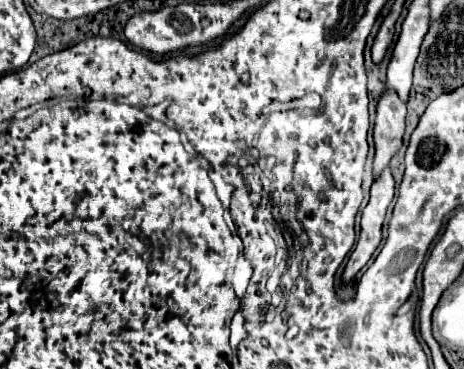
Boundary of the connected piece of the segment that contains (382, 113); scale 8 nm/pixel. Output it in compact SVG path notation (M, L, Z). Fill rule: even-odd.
M386 88L376 104L374 176L378 176L378 172L382 172L382 168L386 168L390 158L402 146L404 116L406 116L406 104L398 98L396 90Z

